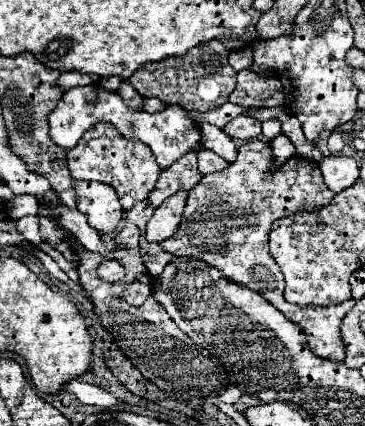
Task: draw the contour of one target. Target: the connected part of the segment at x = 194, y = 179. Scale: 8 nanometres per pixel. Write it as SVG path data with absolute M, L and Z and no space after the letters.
M187 152L181 160L171 164L167 170L161 172L155 188L149 194L149 202L153 208L157 208L165 198L181 192L181 190L193 190L193 186L201 180L201 174L197 170L197 152Z

